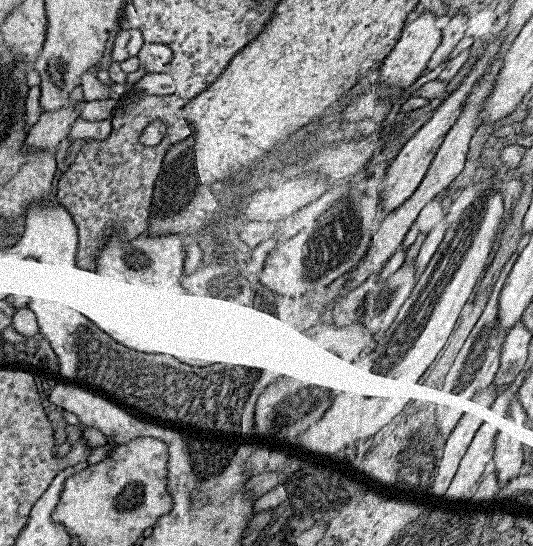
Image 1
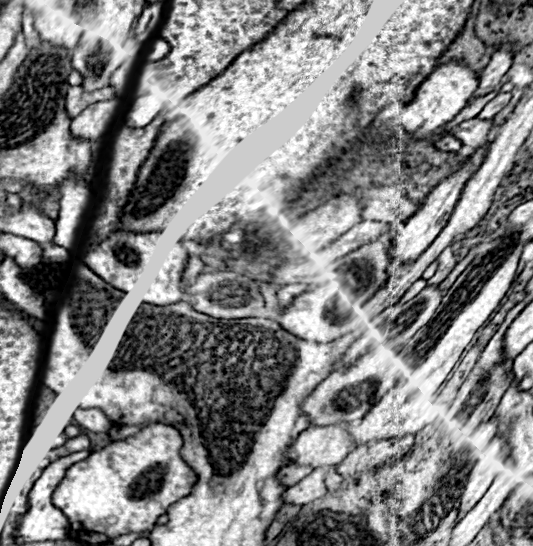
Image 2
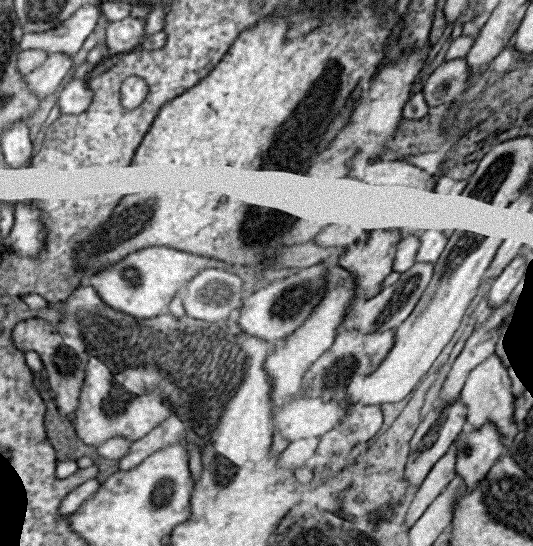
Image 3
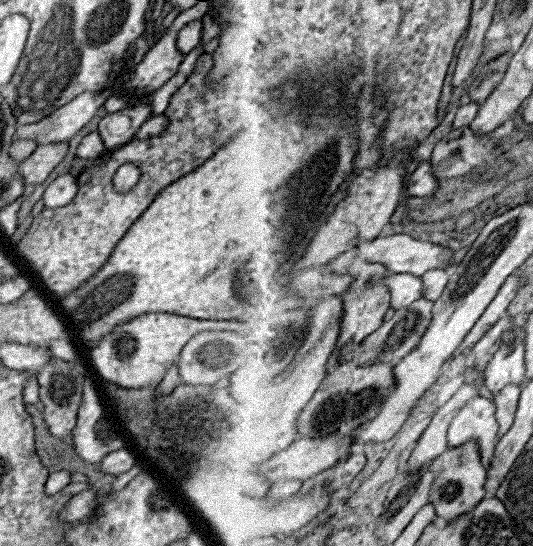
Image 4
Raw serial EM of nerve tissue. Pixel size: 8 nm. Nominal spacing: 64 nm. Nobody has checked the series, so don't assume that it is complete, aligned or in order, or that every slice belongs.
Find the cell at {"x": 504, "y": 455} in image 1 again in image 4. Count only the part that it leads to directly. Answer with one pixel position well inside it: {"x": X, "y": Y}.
{"x": 477, "y": 421}

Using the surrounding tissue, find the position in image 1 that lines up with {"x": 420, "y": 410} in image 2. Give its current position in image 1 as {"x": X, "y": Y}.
{"x": 382, "y": 405}

